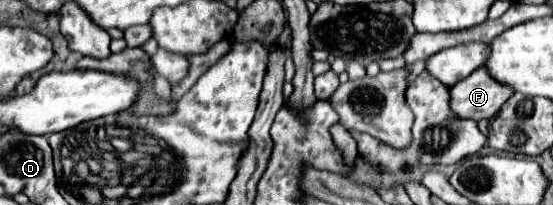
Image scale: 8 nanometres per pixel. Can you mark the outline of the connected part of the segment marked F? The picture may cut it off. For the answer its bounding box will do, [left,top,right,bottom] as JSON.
[450,68,512,118]

